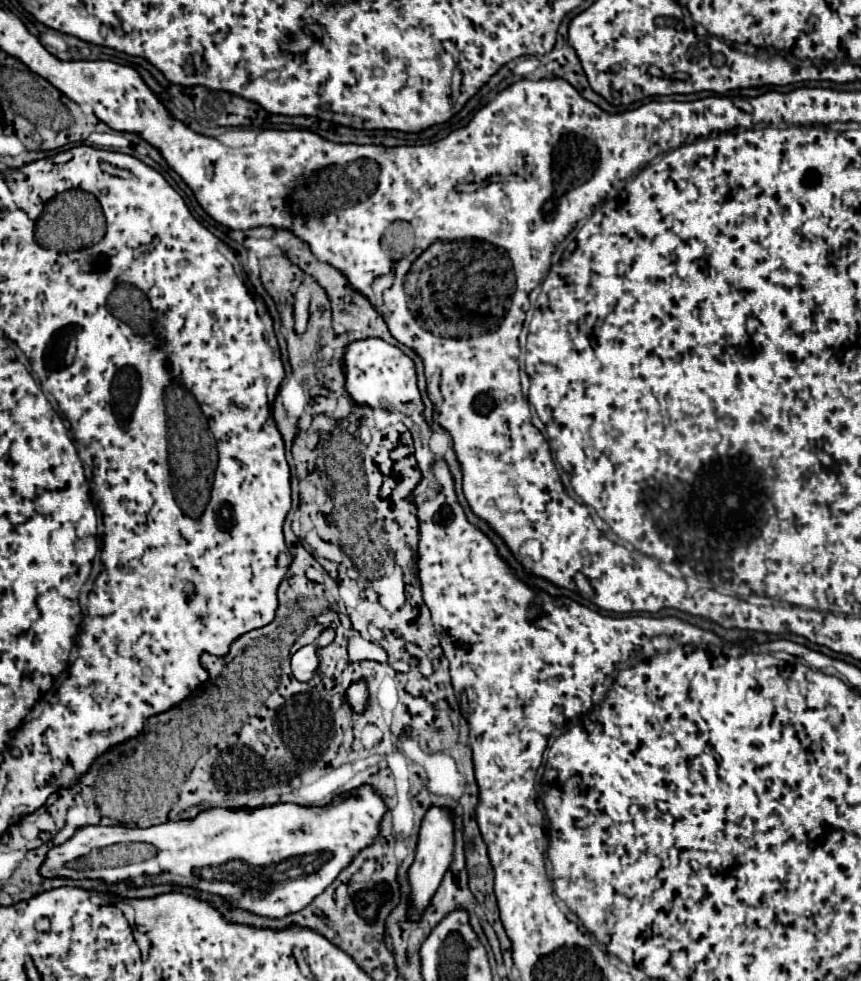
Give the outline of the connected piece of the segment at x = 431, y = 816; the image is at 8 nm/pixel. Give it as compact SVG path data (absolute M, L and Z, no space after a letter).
M430 806L420 826L416 860L408 870L408 878L412 886L412 910L408 914L410 920L420 918L420 914L424 912L424 906L428 906L432 894L436 892L444 872L452 862L452 856L454 856L454 812L446 806Z

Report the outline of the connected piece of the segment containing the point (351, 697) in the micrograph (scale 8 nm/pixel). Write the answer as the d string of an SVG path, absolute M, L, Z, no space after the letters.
M356 680L352 682L348 688L346 688L346 694L344 694L344 700L346 704L352 708L352 712L356 714L362 714L368 706L368 686L364 680Z

